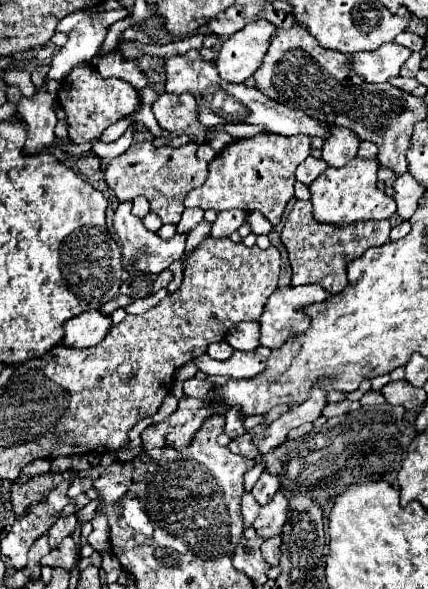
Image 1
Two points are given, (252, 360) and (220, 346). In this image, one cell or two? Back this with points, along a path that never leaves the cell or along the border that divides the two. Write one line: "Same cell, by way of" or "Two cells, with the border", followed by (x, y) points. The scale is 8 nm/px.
Two cells, with the border (207, 358), (217, 361), (226, 361), (227, 359), (229, 359), (229, 357), (231, 357), (231, 355), (233, 355), (234, 350)

